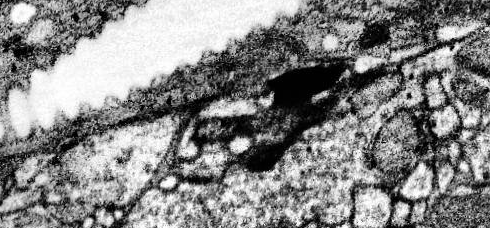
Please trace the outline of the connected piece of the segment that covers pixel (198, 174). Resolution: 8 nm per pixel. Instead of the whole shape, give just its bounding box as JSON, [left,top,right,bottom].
[173,140,237,180]

